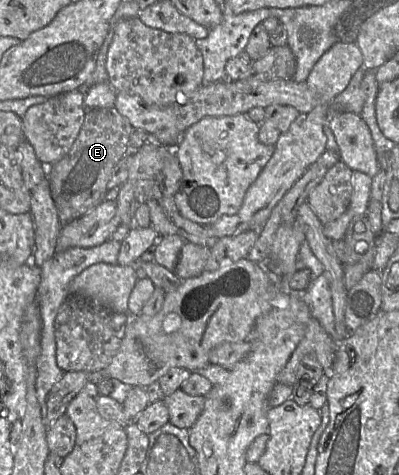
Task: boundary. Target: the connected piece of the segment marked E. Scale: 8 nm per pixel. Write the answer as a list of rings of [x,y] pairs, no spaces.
[[[117,109],[87,111],[78,137],[69,152],[48,168],[52,197],[61,226],[89,213],[104,199],[107,184],[117,163],[129,153],[129,139],[134,128]]]

